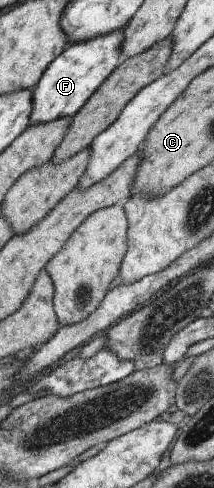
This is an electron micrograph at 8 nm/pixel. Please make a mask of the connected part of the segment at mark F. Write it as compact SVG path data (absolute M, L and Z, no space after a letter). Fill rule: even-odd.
M123 29L109 32L105 36L97 36L93 40L70 44L49 64L39 82L33 88L33 110L29 126L53 122L58 118L73 117L81 107L95 94L103 81L113 72L114 68L121 66L124 61L121 56L123 44Z

